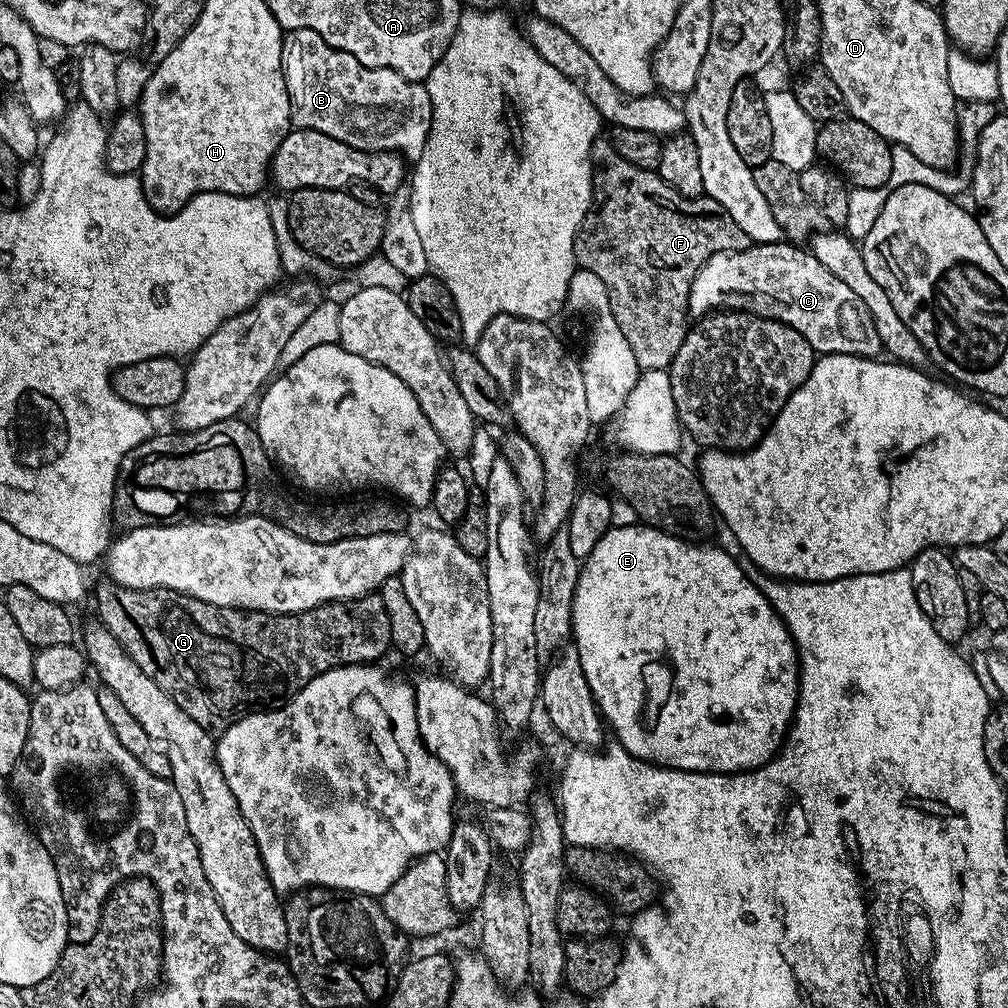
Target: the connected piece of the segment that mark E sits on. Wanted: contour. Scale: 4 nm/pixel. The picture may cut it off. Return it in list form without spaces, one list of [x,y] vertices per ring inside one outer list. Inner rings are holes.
[[[635,523],[624,524],[621,528],[613,526],[608,529],[608,533],[600,539],[598,546],[594,546],[594,550],[588,556],[583,557],[580,565],[578,586],[574,590],[571,639],[578,650],[578,658],[582,662],[582,670],[586,674],[586,682],[590,682],[590,690],[596,700],[596,707],[599,708],[601,717],[610,725],[610,732],[616,735],[613,736],[615,743],[621,744],[631,756],[637,756],[639,760],[648,760],[651,764],[658,764],[662,768],[677,768],[687,772],[722,772],[725,774],[750,772],[754,768],[760,768],[780,751],[788,735],[792,717],[796,714],[796,696],[800,692],[800,658],[796,655],[796,643],[792,641],[792,636],[789,634],[787,626],[784,625],[784,621],[772,609],[767,598],[760,593],[758,586],[754,586],[754,582],[750,582],[750,578],[746,578],[746,574],[740,569],[740,560],[737,557],[732,557],[730,553],[723,552],[720,548],[703,548],[700,544],[687,544],[686,541],[672,536],[676,534],[665,530],[663,527],[643,528],[645,526],[643,523]]]

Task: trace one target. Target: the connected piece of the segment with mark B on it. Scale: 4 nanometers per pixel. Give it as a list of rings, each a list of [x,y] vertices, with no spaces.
[[[291,29],[282,46],[282,70],[292,107],[292,123],[297,128],[318,130],[346,142],[360,152],[395,152],[405,161],[414,162],[426,146],[432,121],[432,103],[427,87],[419,80],[407,80],[389,68],[371,68],[349,52],[330,46],[314,30]]]

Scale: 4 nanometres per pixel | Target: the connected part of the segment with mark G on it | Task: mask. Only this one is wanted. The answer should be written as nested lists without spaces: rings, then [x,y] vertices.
[[[103,583],[98,585],[97,588],[95,585],[94,588],[94,596],[96,592],[96,608],[100,611],[99,619],[110,630],[110,634],[114,634],[114,638],[118,638],[118,642],[124,647],[126,654],[130,658],[134,658],[134,662],[138,662],[138,666],[142,670],[146,670],[146,674],[150,674],[150,678],[154,678],[154,682],[158,682],[158,686],[162,690],[166,690],[166,694],[170,694],[170,698],[174,698],[174,702],[178,702],[178,706],[182,710],[186,710],[186,714],[190,714],[190,718],[194,718],[194,722],[198,722],[198,726],[209,730],[223,730],[229,728],[234,722],[241,720],[243,716],[279,708],[281,704],[287,704],[293,696],[297,696],[315,676],[322,675],[326,670],[341,668],[343,664],[380,662],[380,659],[384,656],[384,651],[389,651],[392,648],[390,618],[386,618],[386,606],[382,606],[382,598],[379,594],[361,596],[359,600],[319,604],[317,608],[311,608],[305,612],[273,614],[270,612],[249,611],[240,617],[239,635],[231,637],[226,635],[224,631],[216,634],[218,628],[212,628],[212,626],[216,626],[212,620],[206,620],[206,622],[202,620],[202,601],[198,598],[183,596],[181,592],[175,592],[169,588],[124,588],[121,584]]]

